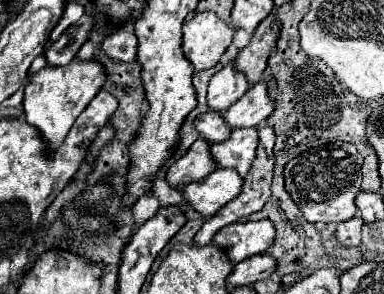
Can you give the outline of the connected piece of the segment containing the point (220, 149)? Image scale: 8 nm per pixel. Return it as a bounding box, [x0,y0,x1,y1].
[211,127,257,177]

